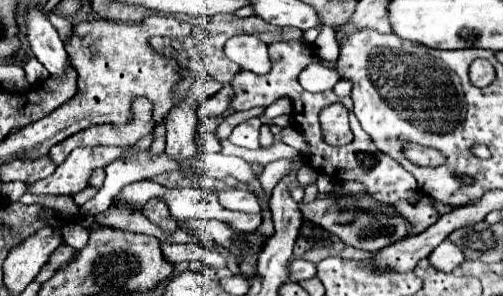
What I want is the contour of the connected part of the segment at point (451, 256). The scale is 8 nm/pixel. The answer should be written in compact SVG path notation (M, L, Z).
M444 240L432 254L430 264L442 272L452 272L456 266L464 262L464 254L458 246L454 246L450 240Z

